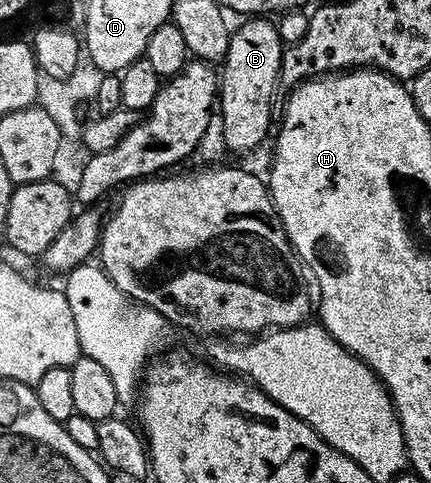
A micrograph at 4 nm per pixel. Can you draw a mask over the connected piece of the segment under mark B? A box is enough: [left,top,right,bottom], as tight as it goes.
[218,16,286,150]

